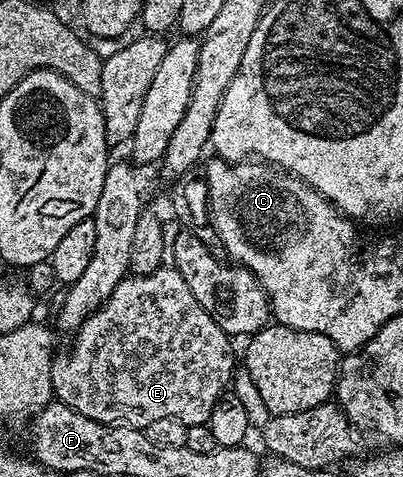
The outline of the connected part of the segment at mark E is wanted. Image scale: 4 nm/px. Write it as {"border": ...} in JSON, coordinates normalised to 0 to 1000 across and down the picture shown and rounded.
{"border":[[[402,560],[372,577],[352,577],[350,581],[335,577],[305,581],[293,593],[293,602],[283,602],[273,627],[256,631],[238,654],[223,658],[201,677],[196,690],[186,692],[184,706],[189,706],[189,717],[179,723],[179,742],[171,748],[141,746],[129,759],[129,822],[136,839],[151,841],[159,849],[176,849],[203,870],[213,870],[256,891],[310,891],[325,899],[357,901],[365,891],[387,885],[390,878],[422,878],[424,874],[464,893],[499,889],[499,868],[496,874],[486,868],[496,849],[521,853],[531,847],[568,813],[578,795],[578,717],[566,700],[551,694],[551,686],[541,686],[541,677],[531,677],[531,669],[521,669],[521,660],[501,644],[501,635],[491,635],[491,627],[481,627],[481,610],[471,610],[471,602],[462,602],[462,585],[452,585],[452,577],[432,560]]]}

